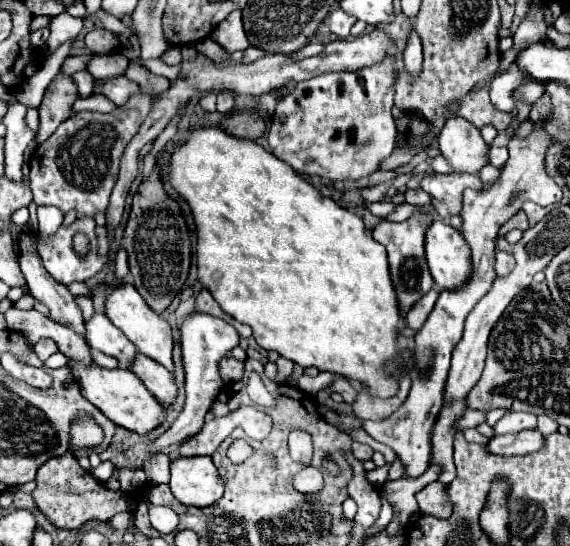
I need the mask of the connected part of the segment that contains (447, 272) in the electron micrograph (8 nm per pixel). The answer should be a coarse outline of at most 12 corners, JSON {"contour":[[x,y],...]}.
{"contour":[[434,220],[426,260],[440,288],[470,276],[470,250],[458,230]]}

